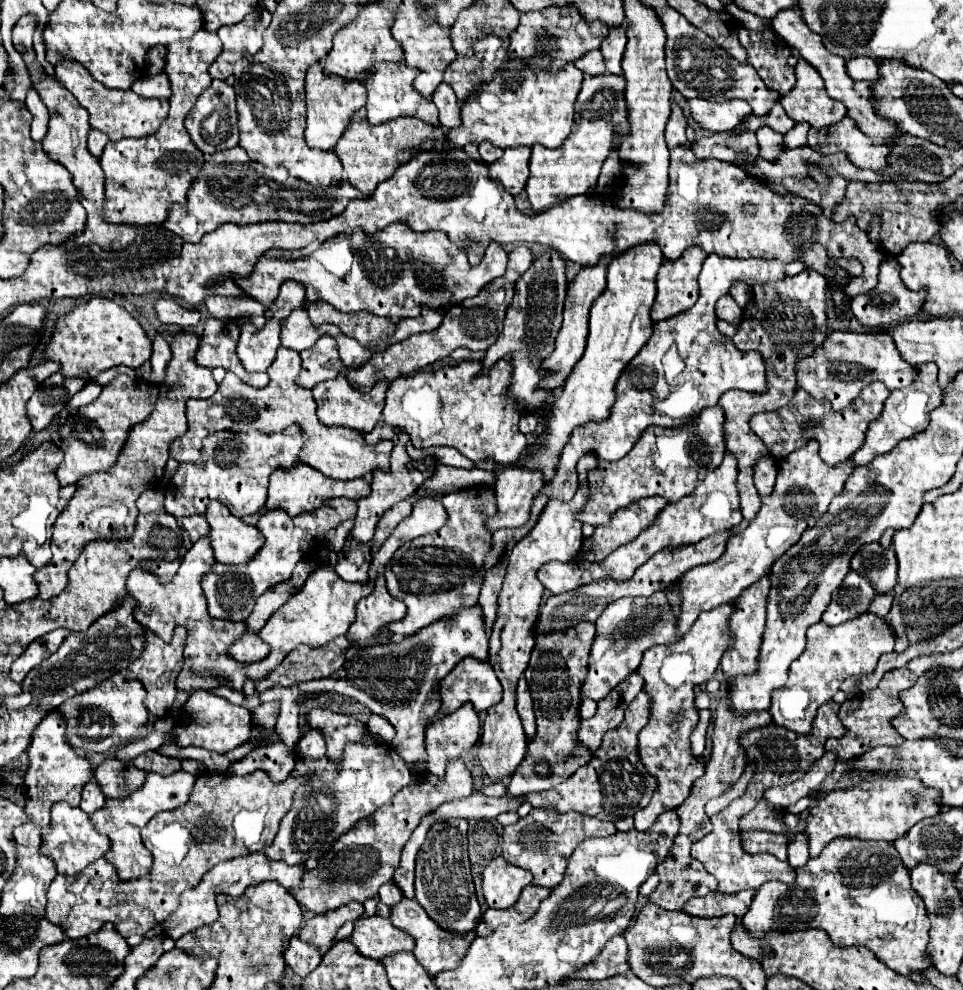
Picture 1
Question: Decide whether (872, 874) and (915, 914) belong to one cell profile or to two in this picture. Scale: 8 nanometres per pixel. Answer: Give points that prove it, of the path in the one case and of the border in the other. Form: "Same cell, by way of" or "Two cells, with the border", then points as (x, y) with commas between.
Same cell, by way of (884, 888), (894, 907)

